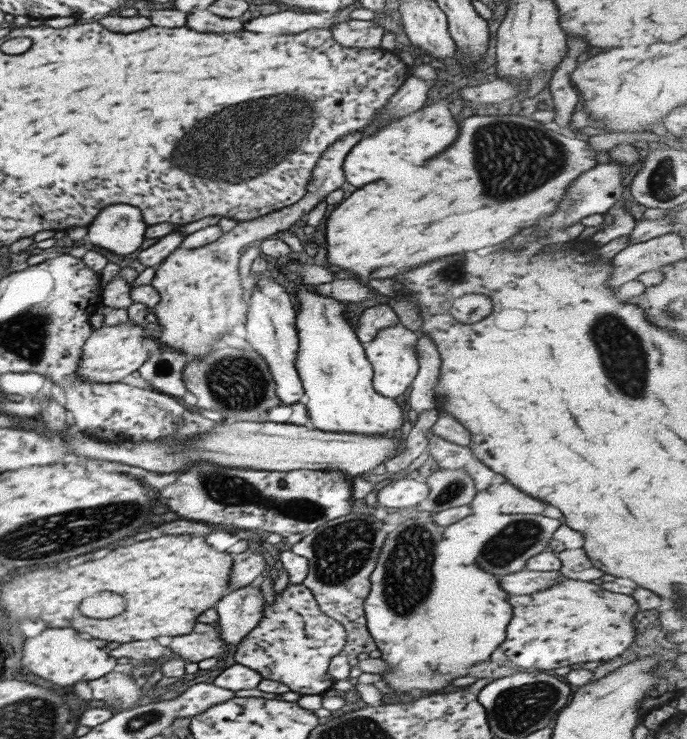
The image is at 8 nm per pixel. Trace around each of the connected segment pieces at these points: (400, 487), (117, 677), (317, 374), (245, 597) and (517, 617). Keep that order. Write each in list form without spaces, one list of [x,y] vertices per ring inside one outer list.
[[[399,478],[384,486],[377,494],[377,502],[383,512],[405,510],[416,506],[428,495],[430,489],[421,478]]]
[[[110,671],[106,676],[87,683],[94,700],[104,700],[108,706],[132,709],[142,694],[138,682],[126,673]]]
[[[297,284],[295,296],[300,309],[295,313],[298,333],[298,350],[295,360],[304,389],[304,403],[307,406],[309,425],[328,432],[345,432],[365,435],[392,435],[402,426],[402,411],[395,399],[378,394],[373,387],[373,368],[365,355],[364,344],[360,342],[352,323],[344,312],[348,310],[344,301],[315,293],[313,285]]]
[[[259,577],[249,586],[228,590],[227,595],[218,601],[215,609],[219,617],[215,625],[224,644],[240,644],[262,620],[265,601],[259,588],[261,582],[262,577]]]
[[[565,579],[542,592],[509,595],[509,603],[513,606],[513,617],[508,623],[506,638],[500,648],[504,648],[504,655],[523,670],[554,670],[585,662],[599,664],[601,661],[622,656],[637,636],[633,618],[639,611],[639,604],[634,597],[602,589],[592,581]]]

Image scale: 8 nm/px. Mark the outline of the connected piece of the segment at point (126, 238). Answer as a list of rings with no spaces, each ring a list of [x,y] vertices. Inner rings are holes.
[[[109,204],[89,224],[85,242],[92,242],[114,254],[132,254],[141,248],[146,227],[141,210],[136,205]]]

